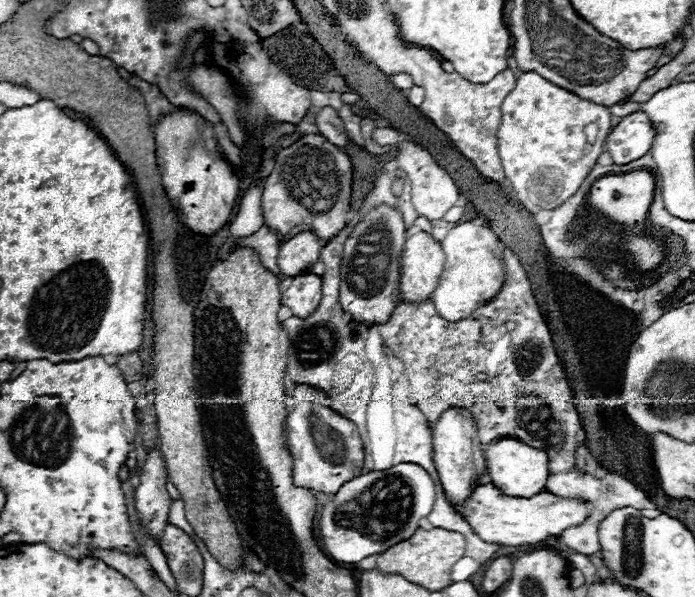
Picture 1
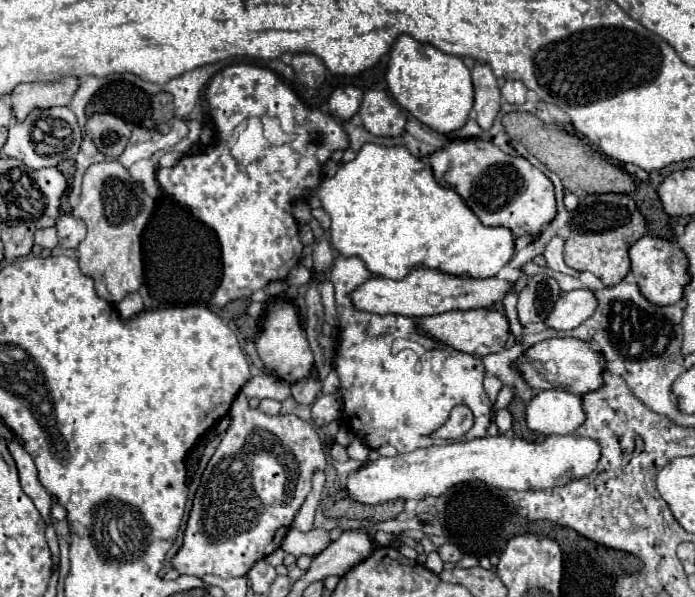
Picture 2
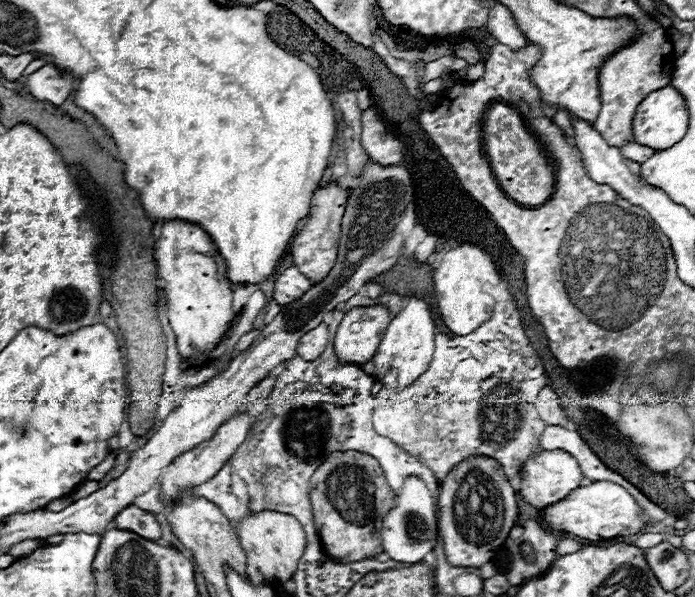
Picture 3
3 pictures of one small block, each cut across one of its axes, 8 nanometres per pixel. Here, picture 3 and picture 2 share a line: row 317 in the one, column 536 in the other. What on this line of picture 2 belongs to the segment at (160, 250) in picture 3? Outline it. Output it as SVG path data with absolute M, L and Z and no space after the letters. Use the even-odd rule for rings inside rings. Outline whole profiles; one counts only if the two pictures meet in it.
M480 138L454 140L448 148L430 154L430 166L436 182L440 186L450 186L452 190L456 190L462 196L462 200L474 210L480 222L486 226L506 226L514 232L514 236L524 236L524 234L536 236L540 234L544 224L550 224L556 218L556 198L550 178L544 176L536 166L532 166L520 154L506 154L488 140L480 140Z

